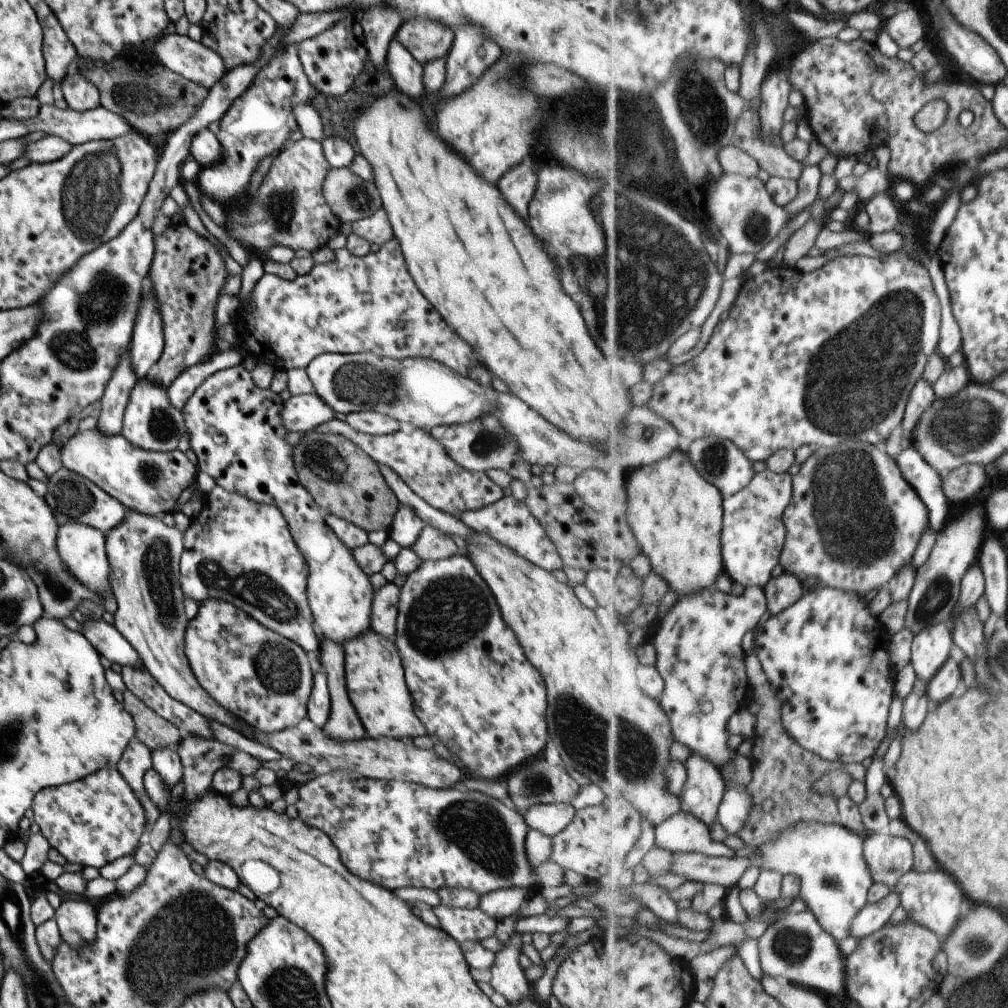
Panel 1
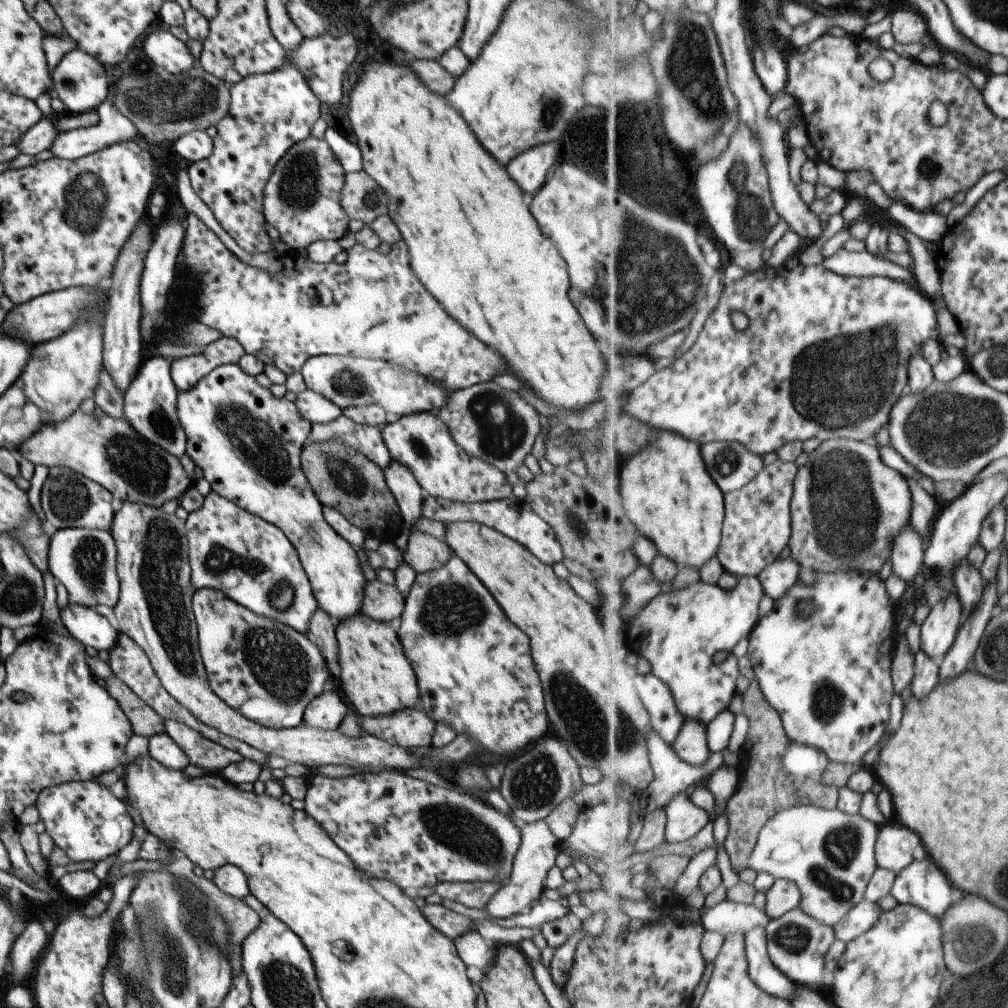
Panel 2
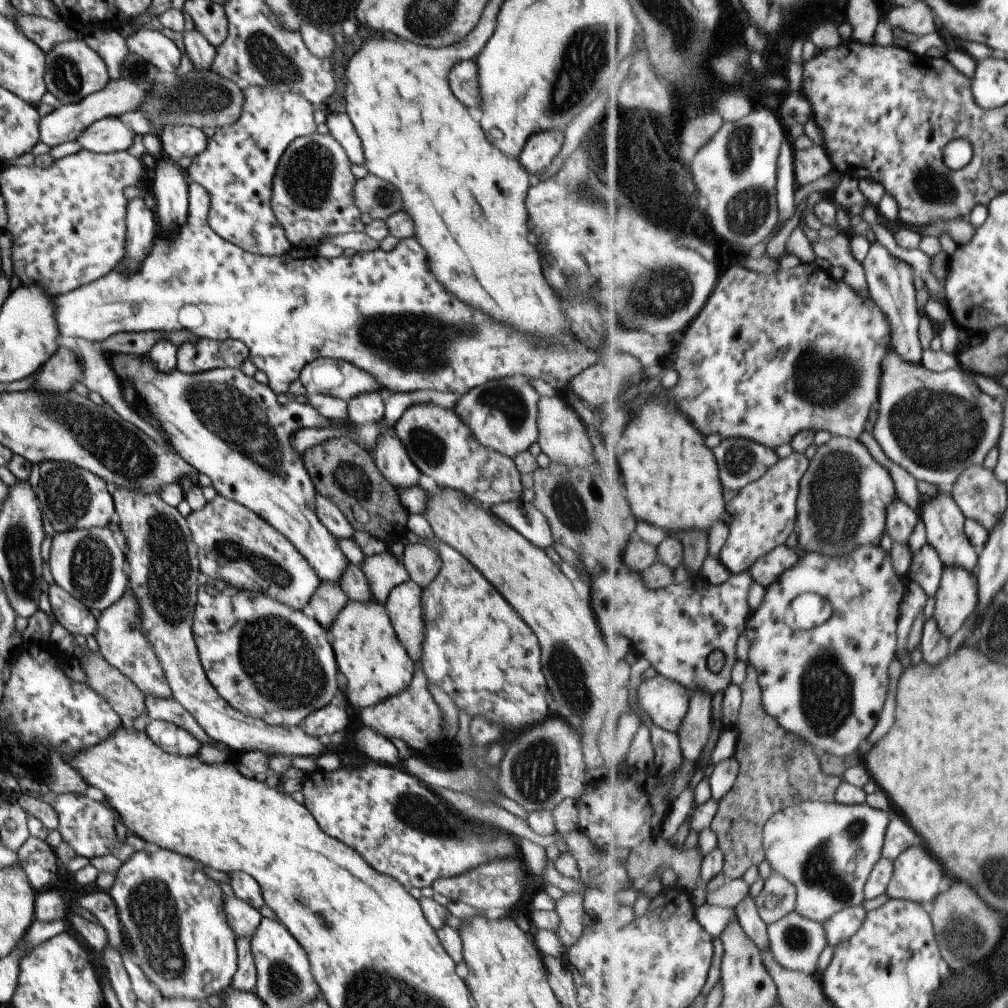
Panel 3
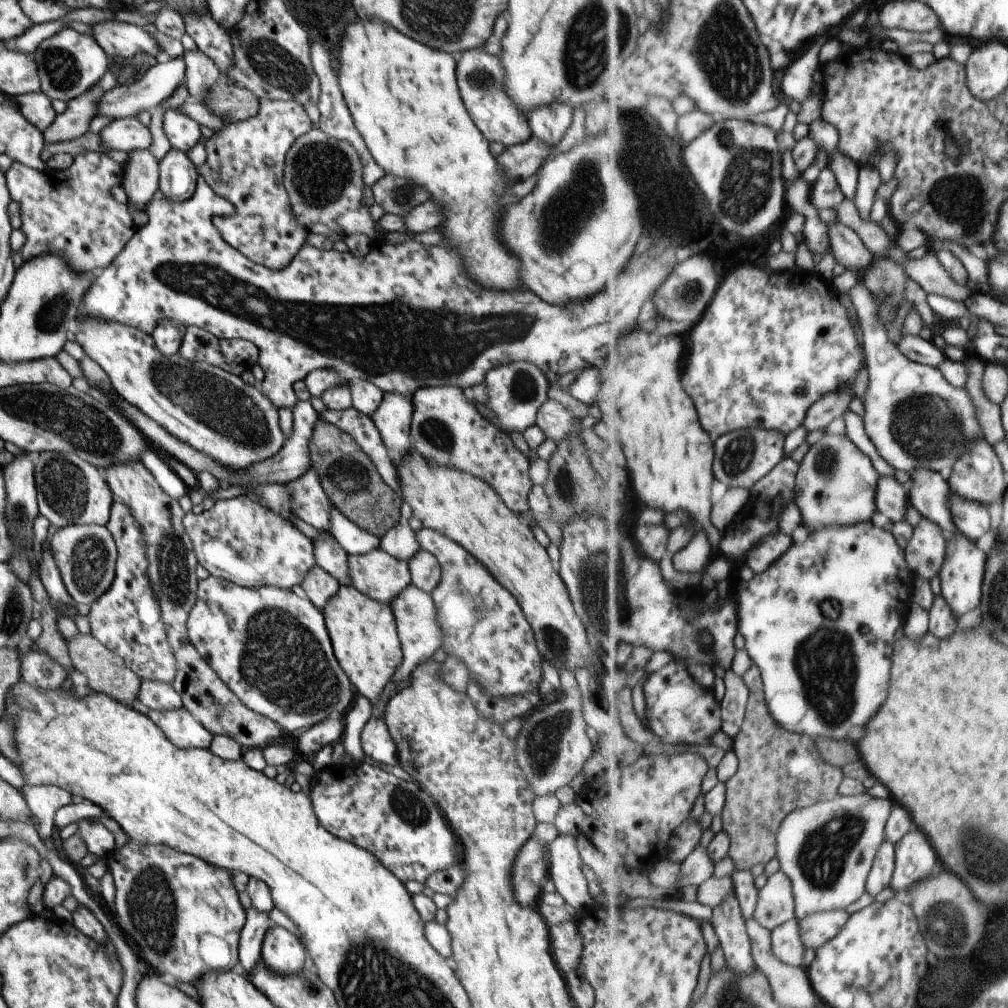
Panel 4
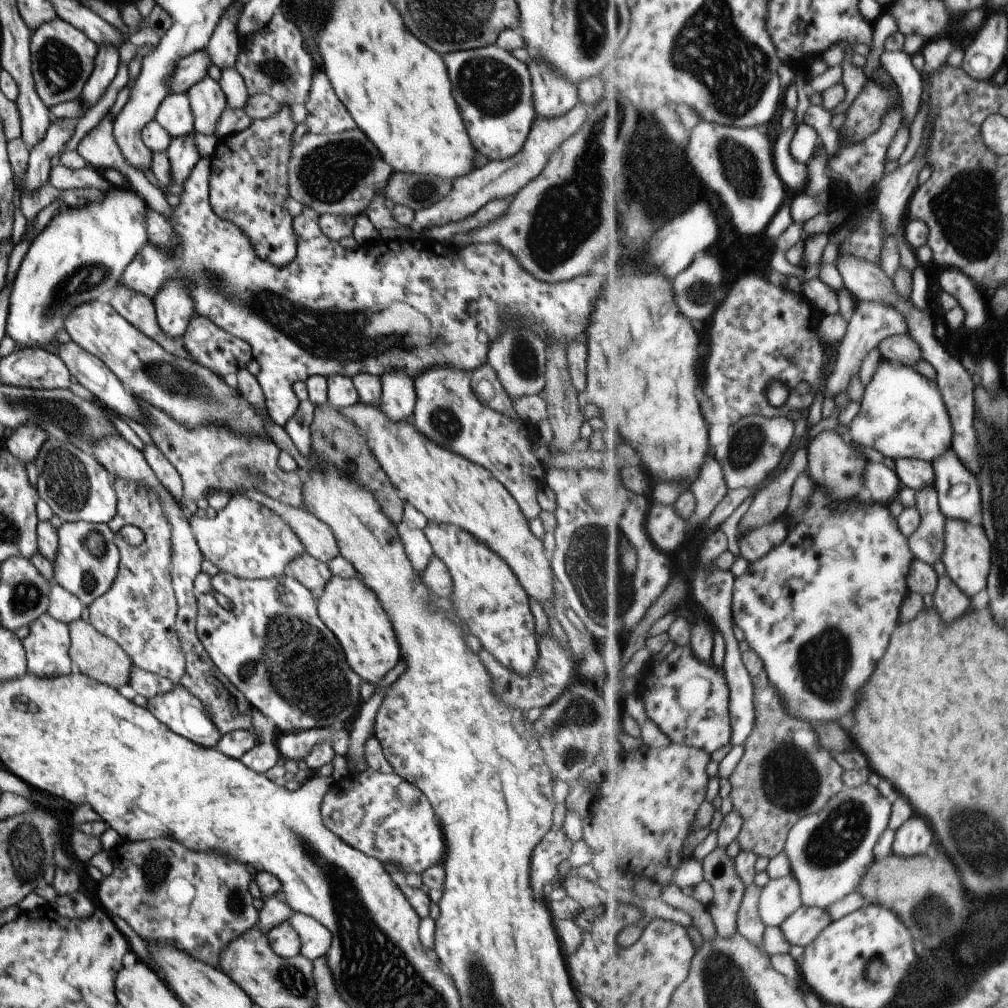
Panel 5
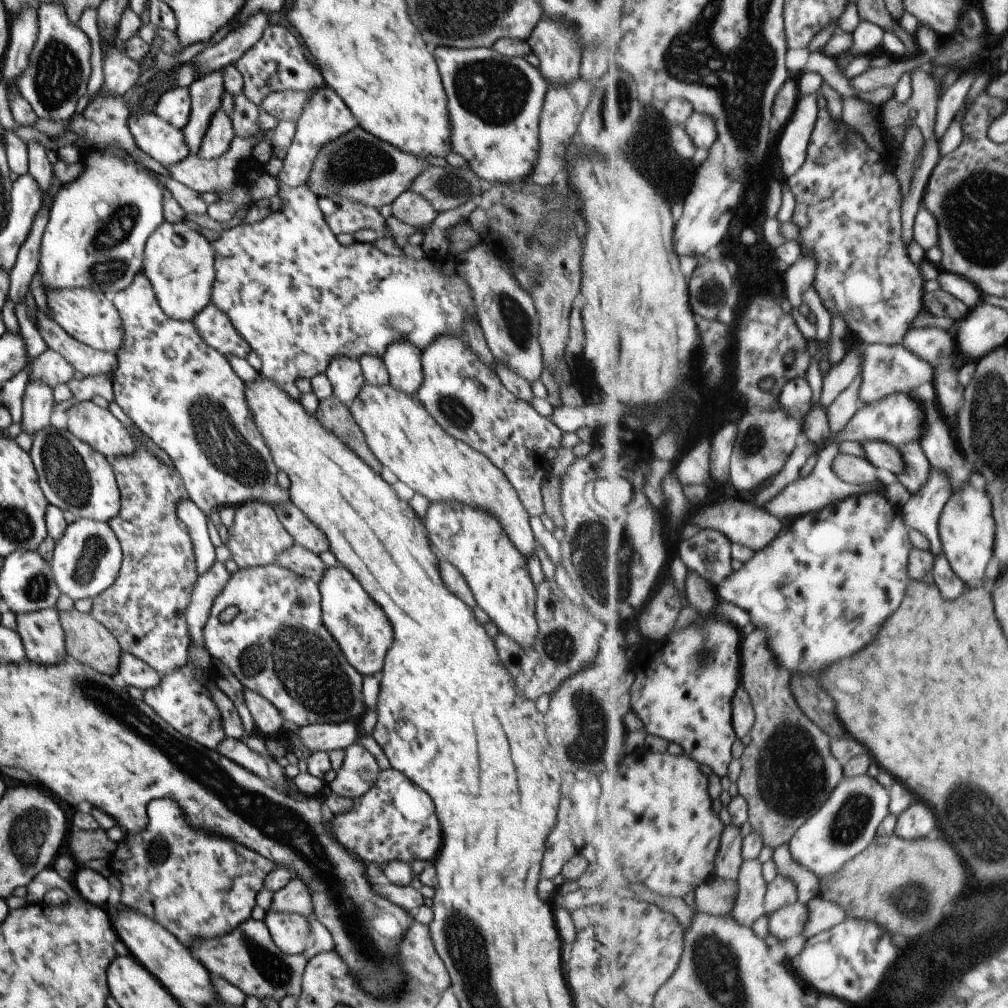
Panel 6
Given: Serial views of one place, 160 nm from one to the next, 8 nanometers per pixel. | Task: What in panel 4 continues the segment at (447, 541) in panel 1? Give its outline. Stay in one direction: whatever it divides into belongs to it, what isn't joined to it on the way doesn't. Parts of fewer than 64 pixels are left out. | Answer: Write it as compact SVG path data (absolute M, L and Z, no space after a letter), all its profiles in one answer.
M419 549L406 563L410 584L430 594L440 579L440 566L435 556Z

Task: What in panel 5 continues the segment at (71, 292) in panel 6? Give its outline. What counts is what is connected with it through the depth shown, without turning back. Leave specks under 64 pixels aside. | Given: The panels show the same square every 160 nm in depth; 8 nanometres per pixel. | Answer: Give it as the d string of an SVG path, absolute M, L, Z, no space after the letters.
M98 301L82 302L74 306L65 316L62 327L69 335L71 341L83 350L89 351L93 356L105 363L105 366L113 372L124 386L125 390L131 392L137 399L143 399L154 407L164 410L175 422L186 427L199 426L201 423L223 423L234 431L246 435L261 435L269 439L264 433L262 417L258 415L252 406L239 394L237 390L229 387L213 371L187 359L177 358L175 355L165 352L154 340L135 330L131 323L117 314L109 303Z

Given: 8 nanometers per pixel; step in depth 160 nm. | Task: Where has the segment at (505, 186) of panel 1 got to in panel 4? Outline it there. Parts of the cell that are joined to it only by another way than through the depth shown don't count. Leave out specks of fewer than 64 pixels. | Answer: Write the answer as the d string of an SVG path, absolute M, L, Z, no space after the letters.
M554 102L531 107L525 114L531 137L537 137L553 148L569 128L572 112L569 103Z

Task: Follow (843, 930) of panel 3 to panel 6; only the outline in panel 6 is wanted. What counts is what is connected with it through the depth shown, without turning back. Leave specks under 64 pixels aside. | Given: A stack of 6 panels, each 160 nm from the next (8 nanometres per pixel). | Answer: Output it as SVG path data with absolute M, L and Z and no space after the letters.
M795 903L778 908L767 916L770 934L779 940L785 940L802 934L808 919L808 906L805 903Z

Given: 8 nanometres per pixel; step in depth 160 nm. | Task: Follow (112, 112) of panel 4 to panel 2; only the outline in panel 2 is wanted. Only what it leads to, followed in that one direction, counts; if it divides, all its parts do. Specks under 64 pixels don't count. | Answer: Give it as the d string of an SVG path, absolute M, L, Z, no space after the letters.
M55 117L54 120L49 118L41 118L34 126L31 126L27 132L23 132L23 136L19 138L19 142L15 144L15 147L21 154L27 154L34 156L38 152L48 150L51 146L51 142L57 138L57 134L60 134L55 130L53 126L54 121L59 117Z

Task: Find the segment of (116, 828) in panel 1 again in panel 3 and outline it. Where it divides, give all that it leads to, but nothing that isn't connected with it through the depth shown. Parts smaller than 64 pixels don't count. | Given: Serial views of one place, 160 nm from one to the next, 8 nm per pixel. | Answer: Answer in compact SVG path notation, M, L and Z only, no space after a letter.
M73 793L56 794L55 800L49 803L58 816L56 829L66 842L75 851L76 856L92 859L115 853L117 834L113 828L115 817L118 817L105 802L95 802Z

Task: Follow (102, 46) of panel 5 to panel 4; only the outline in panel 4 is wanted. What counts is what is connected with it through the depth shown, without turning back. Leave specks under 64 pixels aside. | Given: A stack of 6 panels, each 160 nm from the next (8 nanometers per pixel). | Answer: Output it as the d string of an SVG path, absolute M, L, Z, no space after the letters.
M93 83L88 89L69 99L65 110L56 115L53 122L42 131L44 146L83 136L88 131L90 120L97 113L97 103L103 93L103 88Z

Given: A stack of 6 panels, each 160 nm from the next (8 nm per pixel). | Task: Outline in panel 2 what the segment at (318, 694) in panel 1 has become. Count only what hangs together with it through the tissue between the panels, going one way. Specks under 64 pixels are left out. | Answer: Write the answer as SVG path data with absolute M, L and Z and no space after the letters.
M331 686L306 706L302 722L315 729L334 730L346 716L347 707L340 693Z

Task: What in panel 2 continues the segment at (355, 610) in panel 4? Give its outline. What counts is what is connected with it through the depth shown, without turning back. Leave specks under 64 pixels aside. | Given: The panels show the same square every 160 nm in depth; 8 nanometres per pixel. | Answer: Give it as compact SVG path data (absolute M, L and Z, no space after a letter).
M361 612L345 618L335 626L335 641L337 642L337 663L340 667L338 674L338 690L348 706L361 717L392 714L406 707L419 706L417 682L403 656L401 644L396 634L396 623L375 622Z

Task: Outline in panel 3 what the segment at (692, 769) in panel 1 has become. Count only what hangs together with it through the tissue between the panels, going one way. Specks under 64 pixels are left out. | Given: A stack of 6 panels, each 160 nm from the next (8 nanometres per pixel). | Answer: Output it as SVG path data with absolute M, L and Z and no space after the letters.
M697 690L691 695L689 713L677 733L684 759L696 764L705 744L709 742L709 734L713 728L711 715L714 696L703 690Z

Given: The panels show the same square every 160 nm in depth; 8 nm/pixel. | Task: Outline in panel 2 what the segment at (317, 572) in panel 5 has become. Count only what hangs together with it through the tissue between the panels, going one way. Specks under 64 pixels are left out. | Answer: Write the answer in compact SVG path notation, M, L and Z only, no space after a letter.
M316 608L309 620L308 635L306 637L309 642L313 642L317 646L317 650L325 660L325 666L327 666L327 670L331 675L333 689L340 693L337 681L340 667L337 663L337 642L335 641L334 632L337 624L338 620L329 618L327 614L323 614L321 608Z

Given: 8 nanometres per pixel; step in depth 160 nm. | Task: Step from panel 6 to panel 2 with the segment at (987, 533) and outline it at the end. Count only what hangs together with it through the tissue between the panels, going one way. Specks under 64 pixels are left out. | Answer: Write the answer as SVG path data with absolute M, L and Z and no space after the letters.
M953 592L951 598L947 597L931 609L927 620L922 623L921 649L937 662L941 662L955 644L965 618L964 610L957 592Z

